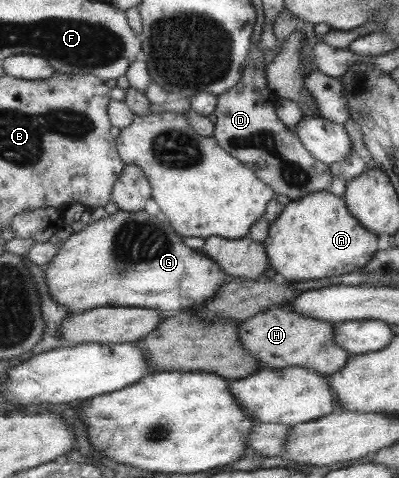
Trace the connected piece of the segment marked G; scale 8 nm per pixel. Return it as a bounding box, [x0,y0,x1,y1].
[46,210,229,315]

